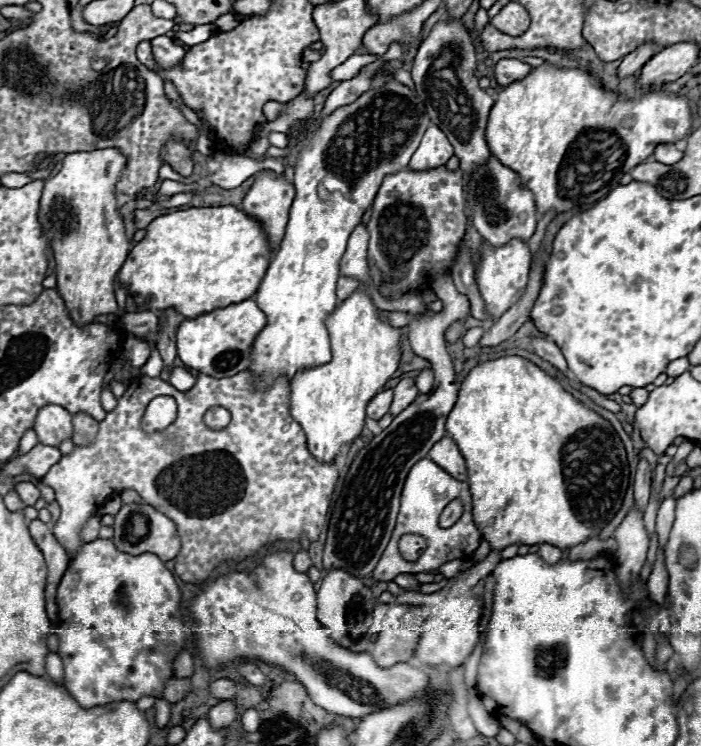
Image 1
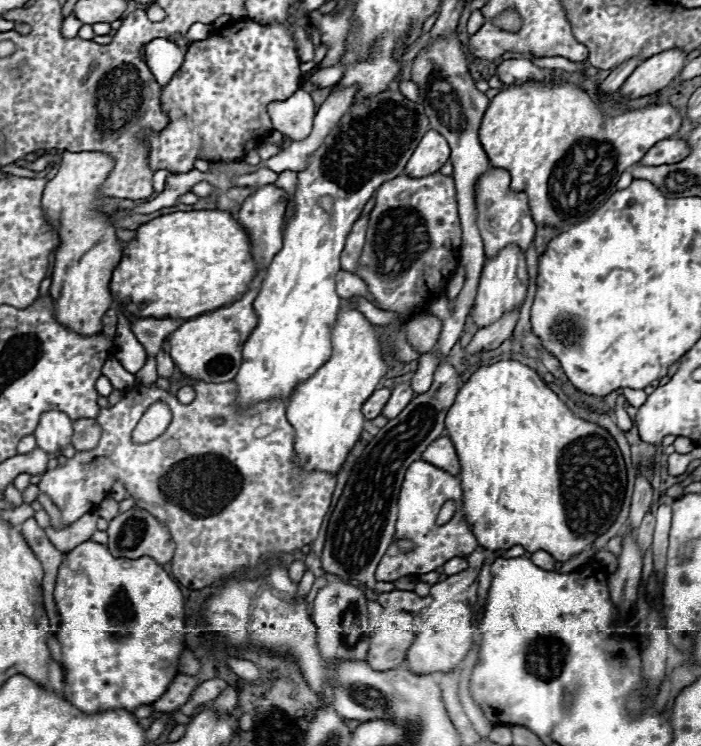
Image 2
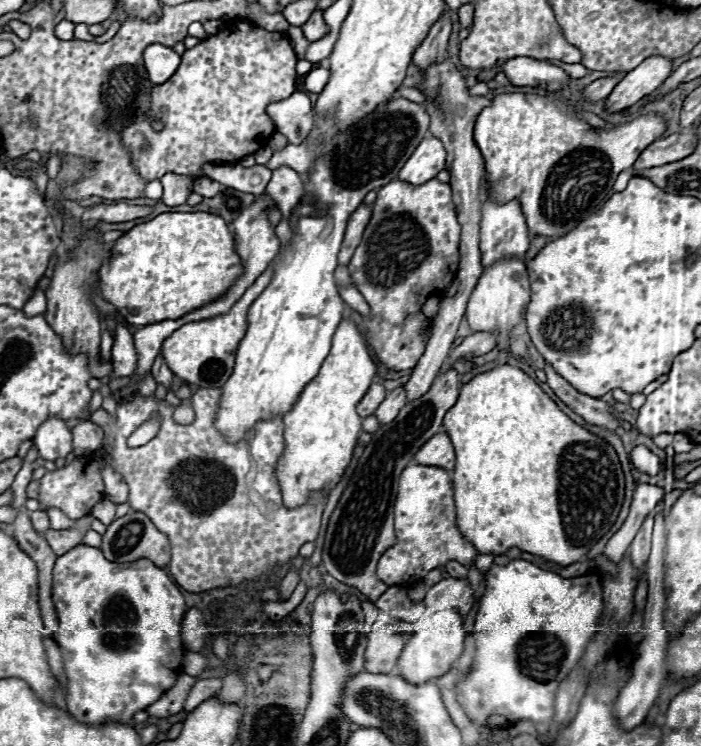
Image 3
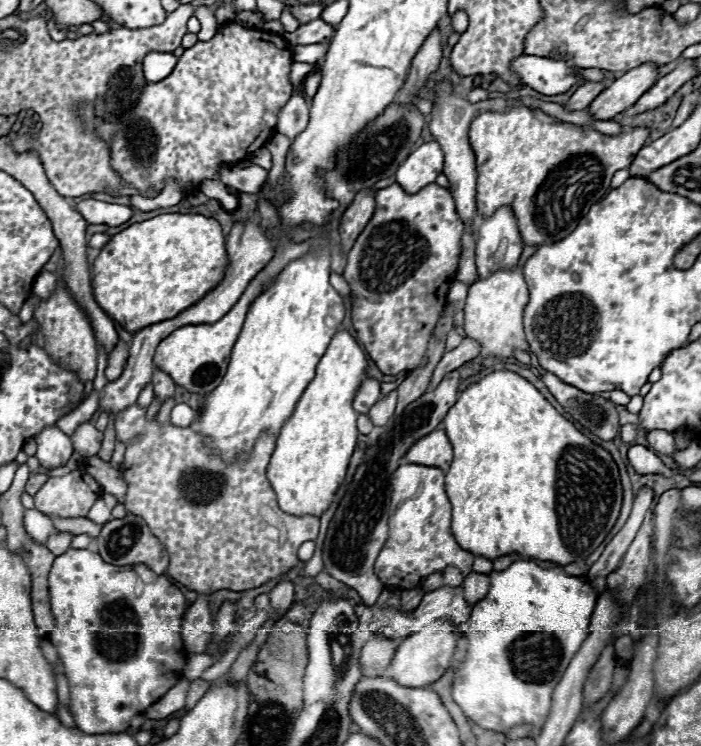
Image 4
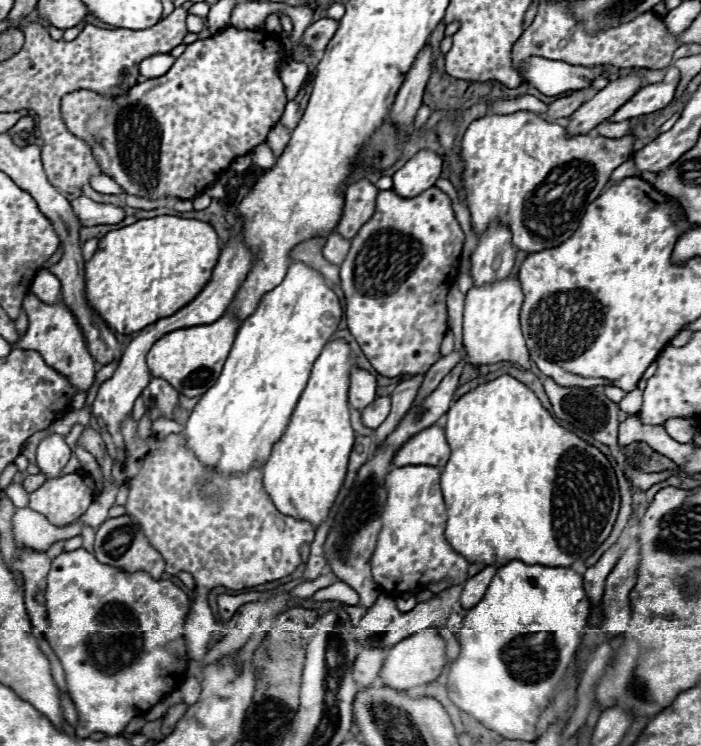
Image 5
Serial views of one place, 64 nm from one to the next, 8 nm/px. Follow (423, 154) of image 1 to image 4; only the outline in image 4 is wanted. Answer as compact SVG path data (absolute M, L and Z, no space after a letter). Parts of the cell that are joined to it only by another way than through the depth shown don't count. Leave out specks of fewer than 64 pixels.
M426 142L418 150L414 150L398 168L396 182L408 194L416 194L418 190L422 190L422 186L428 186L436 180L436 176L442 172L442 166L444 154L438 142Z

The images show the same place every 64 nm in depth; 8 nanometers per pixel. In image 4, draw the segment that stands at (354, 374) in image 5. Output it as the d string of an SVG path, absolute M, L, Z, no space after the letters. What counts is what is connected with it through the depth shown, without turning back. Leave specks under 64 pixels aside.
M366 376L362 380L356 396L354 396L354 404L352 406L354 406L354 410L358 414L366 414L378 400L380 400L380 382L370 378L370 376Z

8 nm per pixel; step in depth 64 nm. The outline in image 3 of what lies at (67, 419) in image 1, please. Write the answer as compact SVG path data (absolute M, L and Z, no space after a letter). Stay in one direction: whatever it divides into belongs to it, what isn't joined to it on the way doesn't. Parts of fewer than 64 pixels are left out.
M48 418L32 440L40 452L40 458L48 462L66 458L72 452L72 432L66 428L62 418Z

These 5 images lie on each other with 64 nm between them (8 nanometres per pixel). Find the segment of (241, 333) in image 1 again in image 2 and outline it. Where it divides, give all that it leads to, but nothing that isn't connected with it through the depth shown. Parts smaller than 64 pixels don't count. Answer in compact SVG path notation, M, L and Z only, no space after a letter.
M250 288L242 294L240 300L232 302L226 308L218 308L210 314L198 316L194 320L184 322L170 336L170 358L180 370L184 378L192 382L228 382L236 376L238 366L242 362L242 346L248 340L250 332L256 326L256 314L252 310L252 302L256 298L256 288Z

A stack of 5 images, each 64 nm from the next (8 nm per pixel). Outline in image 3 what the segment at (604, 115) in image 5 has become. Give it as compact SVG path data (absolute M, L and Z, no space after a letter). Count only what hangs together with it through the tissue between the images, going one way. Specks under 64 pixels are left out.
M650 56L640 66L630 70L606 96L606 112L622 112L642 100L644 96L658 90L658 86L672 74L672 60Z

